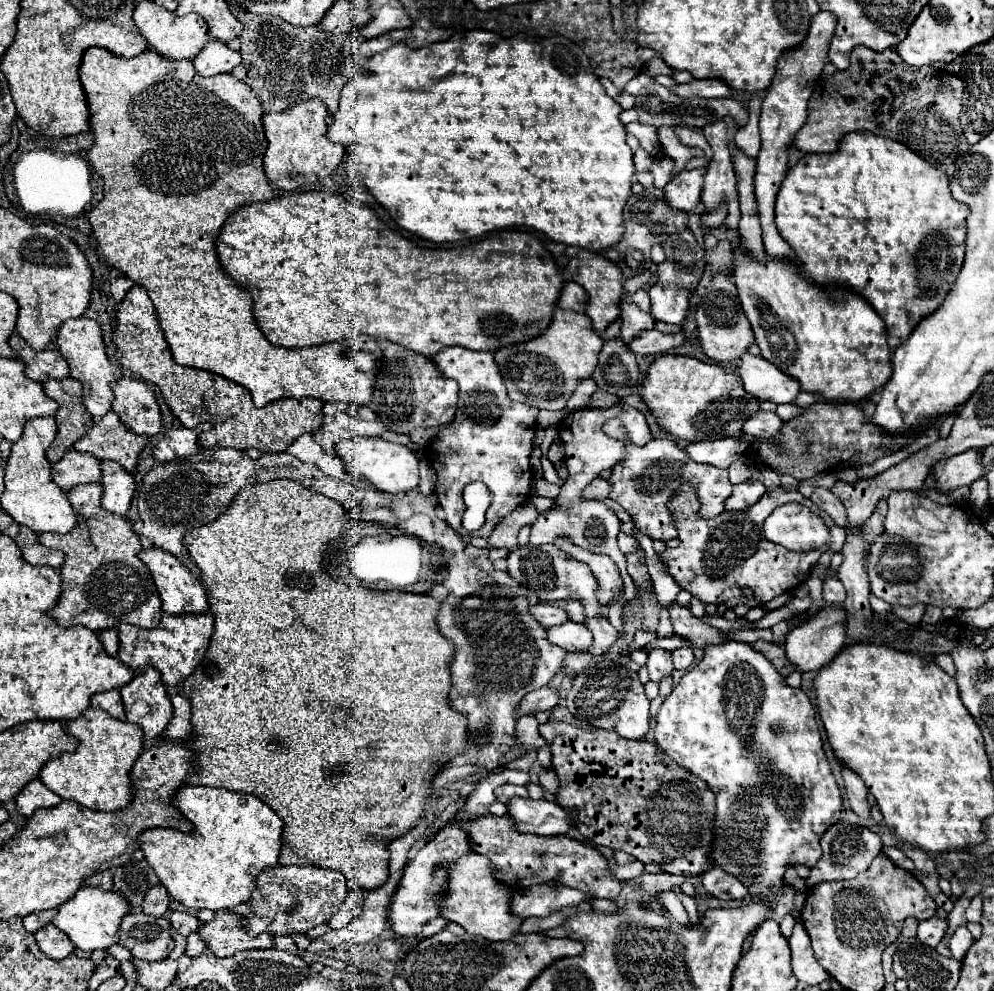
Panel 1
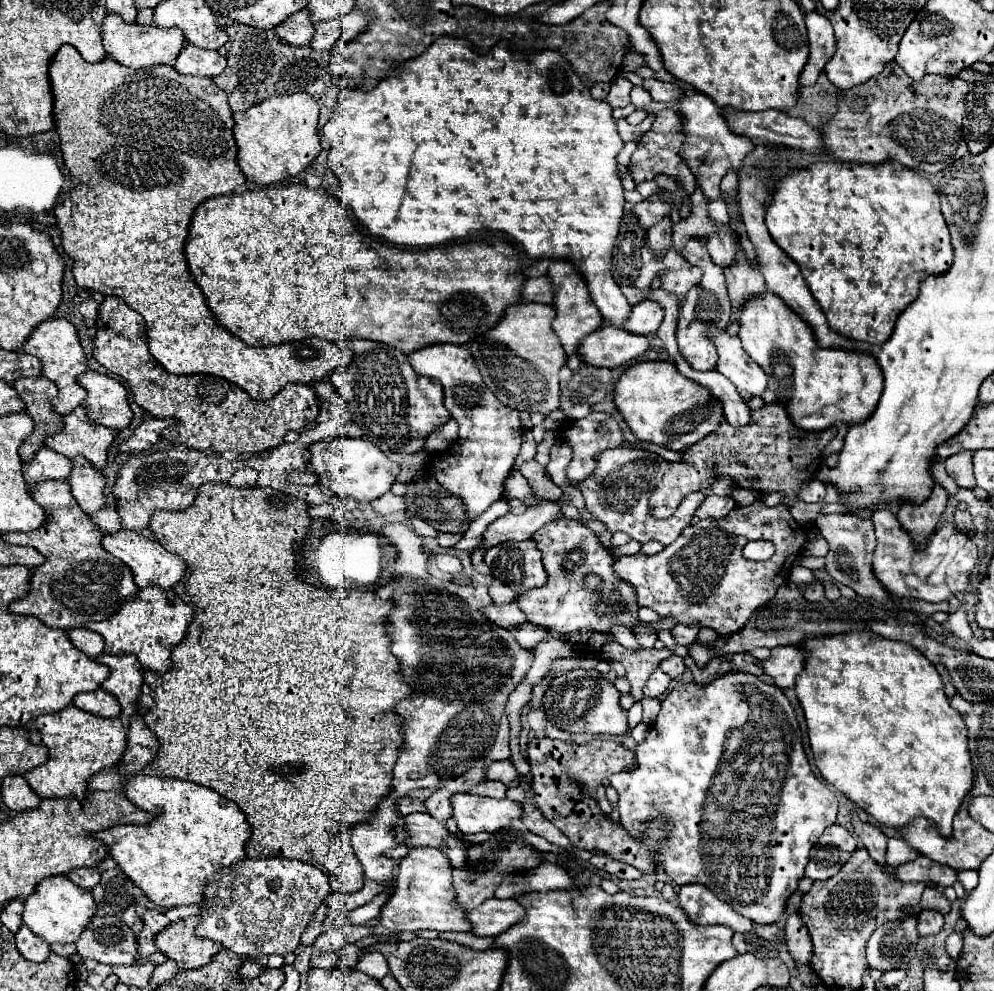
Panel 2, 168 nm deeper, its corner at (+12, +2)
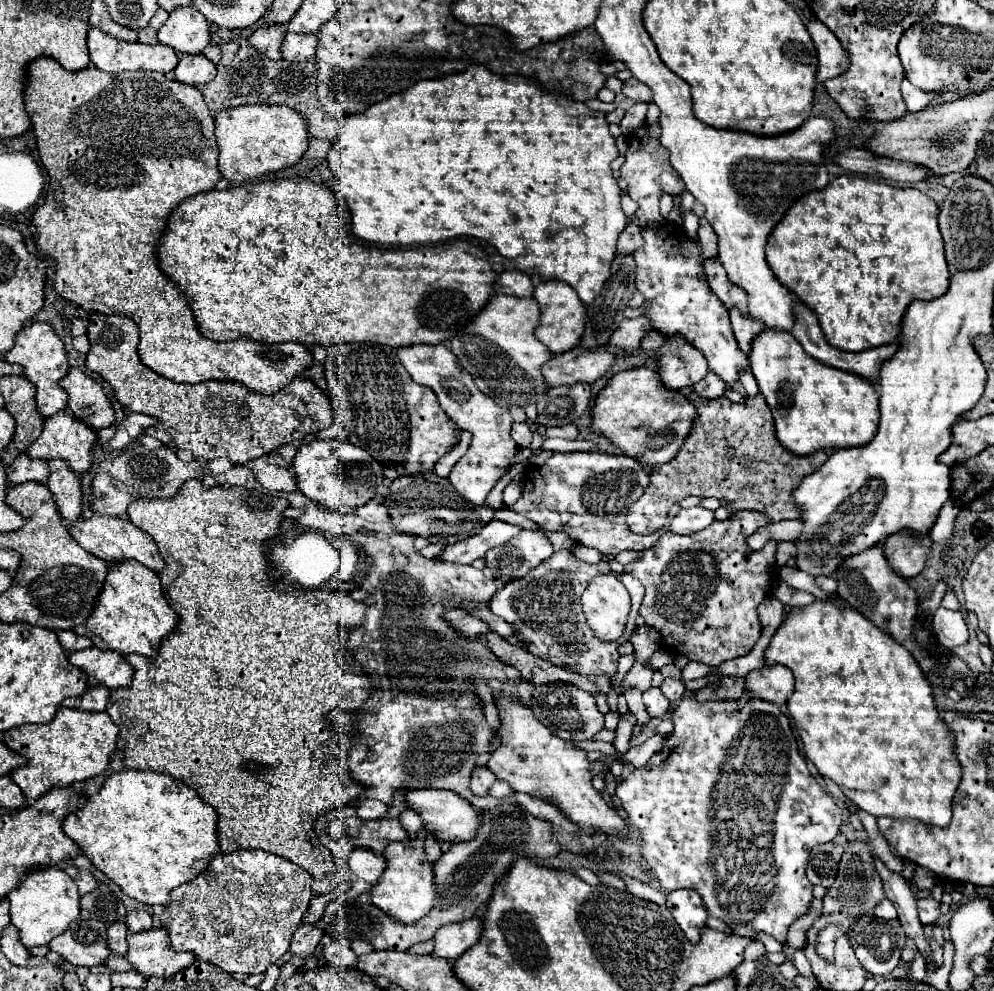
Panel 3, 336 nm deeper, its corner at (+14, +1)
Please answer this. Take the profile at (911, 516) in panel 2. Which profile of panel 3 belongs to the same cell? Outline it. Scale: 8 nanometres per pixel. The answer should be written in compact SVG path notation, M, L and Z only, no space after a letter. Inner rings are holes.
M912 532L892 534L884 544L884 558L902 578L914 578L922 572L930 552L930 534L916 536Z

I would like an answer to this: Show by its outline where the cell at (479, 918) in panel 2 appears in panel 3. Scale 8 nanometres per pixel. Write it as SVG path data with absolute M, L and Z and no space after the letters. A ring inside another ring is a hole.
M470 918L462 924L448 924L434 934L434 958L456 960L468 946L474 946L482 932L482 920Z

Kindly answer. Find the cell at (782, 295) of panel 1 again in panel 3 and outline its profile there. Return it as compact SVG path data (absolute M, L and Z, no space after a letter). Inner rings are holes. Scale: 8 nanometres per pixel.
M762 332L754 340L750 368L772 412L776 438L788 452L810 456L826 448L856 448L876 436L880 420L876 386L810 358L790 332Z

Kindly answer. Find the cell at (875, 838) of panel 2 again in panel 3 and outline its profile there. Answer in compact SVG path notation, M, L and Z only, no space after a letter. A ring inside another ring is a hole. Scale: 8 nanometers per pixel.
M876 860L876 870L882 878L882 884L884 884L884 894L886 898L894 904L894 908L898 910L898 920L902 922L902 928L906 932L908 938L914 940L914 944L918 946L918 952L920 954L928 954L932 956L932 950L928 946L928 940L924 938L924 932L922 932L922 924L918 920L918 912L916 912L916 898L912 894L912 888L910 884L898 876L898 874L892 874L880 860Z

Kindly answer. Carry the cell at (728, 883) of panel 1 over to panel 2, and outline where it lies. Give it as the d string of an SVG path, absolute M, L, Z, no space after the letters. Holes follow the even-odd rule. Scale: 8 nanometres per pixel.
M698 883L682 885L678 891L678 901L680 901L680 907L686 911L686 915L696 923L702 923L702 925L724 923L738 933L752 931L750 919L736 913L730 907L730 903L720 901L708 887L702 887Z

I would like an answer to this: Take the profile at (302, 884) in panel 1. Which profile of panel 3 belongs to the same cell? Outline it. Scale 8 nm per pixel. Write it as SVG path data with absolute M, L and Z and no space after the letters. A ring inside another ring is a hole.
M238 850L238 852L230 852L230 854L216 854L206 870L202 874L198 874L194 880L186 882L186 884L180 884L176 890L172 890L172 896L170 896L170 902L164 906L166 912L160 914L160 922L162 922L162 928L168 932L168 946L176 952L192 952L196 954L196 958L208 962L208 964L214 964L218 966L220 970L228 972L228 974L262 974L270 964L274 964L282 954L286 954L290 942L292 942L292 934L296 932L298 924L302 922L302 916L304 912L308 910L310 906L310 898L312 898L312 878L308 872L304 872L304 868L298 868L296 864L292 864L290 860L284 860L276 854L268 854L264 850Z

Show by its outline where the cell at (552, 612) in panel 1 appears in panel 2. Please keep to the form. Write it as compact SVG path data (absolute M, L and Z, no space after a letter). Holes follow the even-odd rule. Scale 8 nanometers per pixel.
M488 605L480 609L492 623L498 623L500 627L514 627L520 623L526 623L526 615L520 611L518 605Z

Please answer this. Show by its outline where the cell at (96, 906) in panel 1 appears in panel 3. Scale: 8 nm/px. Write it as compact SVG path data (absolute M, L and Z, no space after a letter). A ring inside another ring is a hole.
M38 866L28 870L26 876L20 880L18 888L8 892L10 902L10 922L20 932L20 942L30 946L46 946L52 938L60 936L64 928L80 914L80 894L76 894L76 884L68 878L64 870L58 866Z

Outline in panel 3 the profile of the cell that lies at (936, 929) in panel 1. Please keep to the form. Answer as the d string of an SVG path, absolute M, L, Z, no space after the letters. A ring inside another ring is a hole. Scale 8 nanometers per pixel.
M932 896L918 898L916 906L918 906L918 916L920 916L922 924L930 924L930 926L936 924L936 920L940 916L940 902L938 900L934 900Z

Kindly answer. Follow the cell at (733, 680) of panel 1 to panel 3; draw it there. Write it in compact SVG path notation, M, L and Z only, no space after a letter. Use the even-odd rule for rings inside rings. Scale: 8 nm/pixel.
M682 698L680 704L676 704L676 708L670 712L672 722L674 722L674 732L666 738L664 748L658 754L654 754L646 766L634 768L624 782L618 782L614 796L620 800L622 808L626 810L628 822L640 830L642 856L646 858L648 866L654 870L660 886L666 892L690 888L700 894L702 904L708 910L708 916L714 916L722 920L724 924L728 924L728 928L734 934L754 938L756 934L764 932L784 944L790 924L810 910L810 902L814 898L812 896L814 886L806 878L808 854L816 844L830 842L838 836L840 826L842 826L842 810L836 806L836 802L826 794L826 790L808 772L806 760L798 752L798 744L794 740L790 720L782 714L782 710L776 708L774 704L764 704L764 700L748 700L742 710L736 710L736 704L738 702L734 700L724 700L720 704L714 704L714 702L698 704L694 698Z

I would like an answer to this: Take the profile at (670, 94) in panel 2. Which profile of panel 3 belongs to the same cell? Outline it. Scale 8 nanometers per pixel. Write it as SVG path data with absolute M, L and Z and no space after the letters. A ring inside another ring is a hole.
M628 78L624 80L624 86L622 86L622 94L626 98L632 98L636 102L652 102L652 92L648 92L648 86L640 84L636 78Z

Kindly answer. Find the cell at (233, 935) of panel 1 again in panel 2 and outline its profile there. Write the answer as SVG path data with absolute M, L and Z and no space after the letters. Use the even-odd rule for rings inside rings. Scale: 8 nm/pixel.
M192 915L182 921L170 923L166 931L156 935L156 947L170 959L174 959L182 969L198 969L210 963L210 959L222 949L222 943L194 935L200 921L200 915Z

